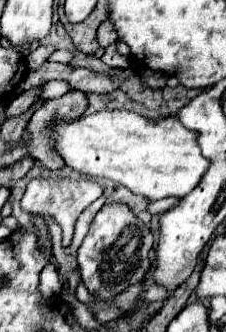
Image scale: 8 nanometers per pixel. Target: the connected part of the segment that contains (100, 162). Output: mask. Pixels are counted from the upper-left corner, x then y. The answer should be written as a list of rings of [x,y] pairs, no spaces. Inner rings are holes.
[[[103,110],[69,122],[57,120],[51,140],[53,150],[75,172],[119,182],[147,200],[185,196],[199,184],[209,166],[197,144],[197,134],[171,116],[151,120],[129,110]]]

